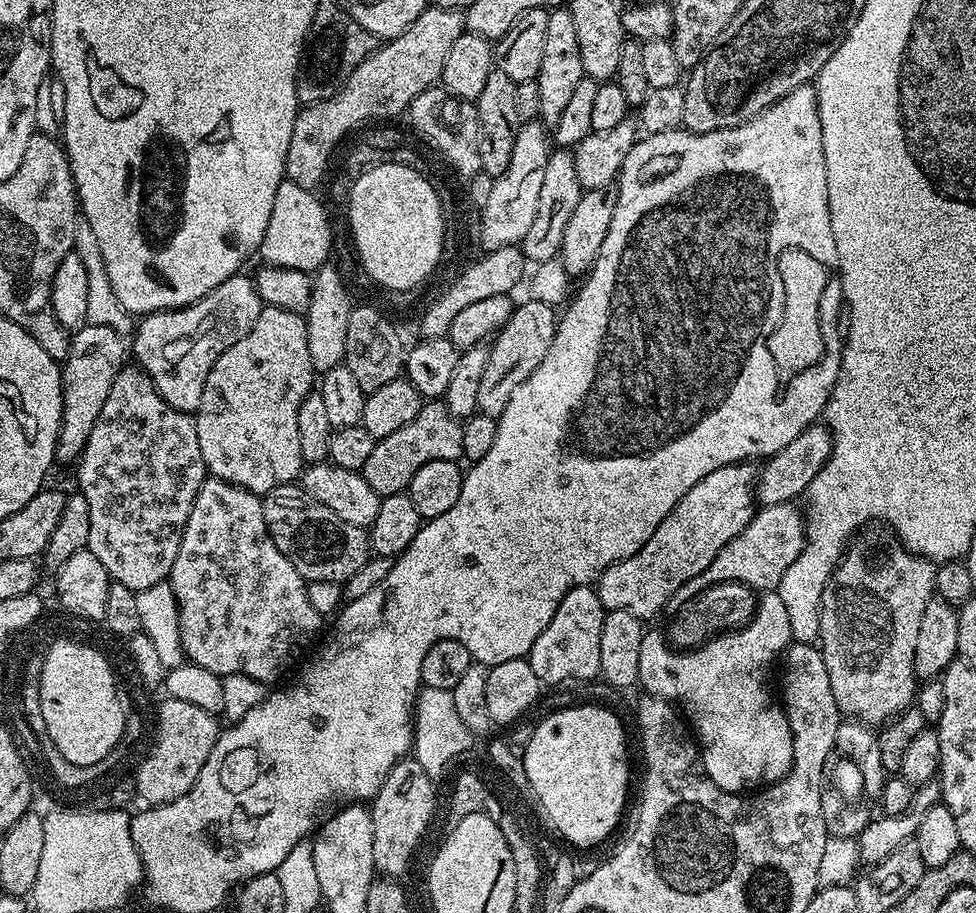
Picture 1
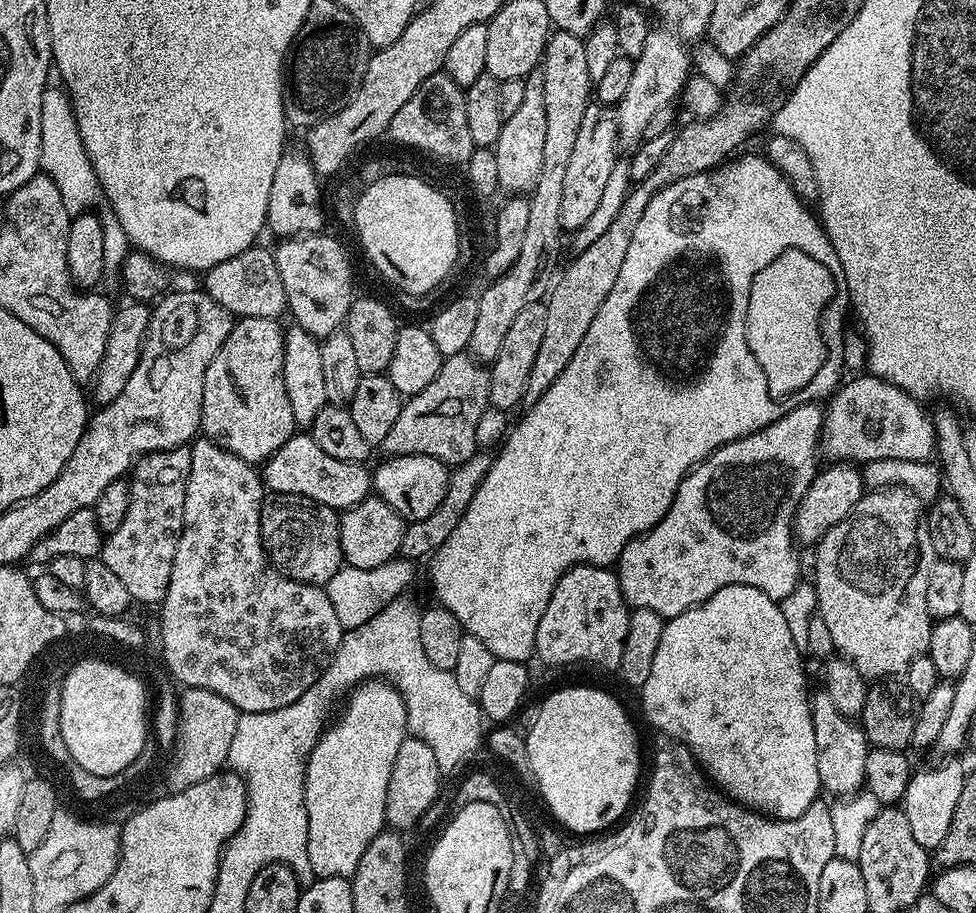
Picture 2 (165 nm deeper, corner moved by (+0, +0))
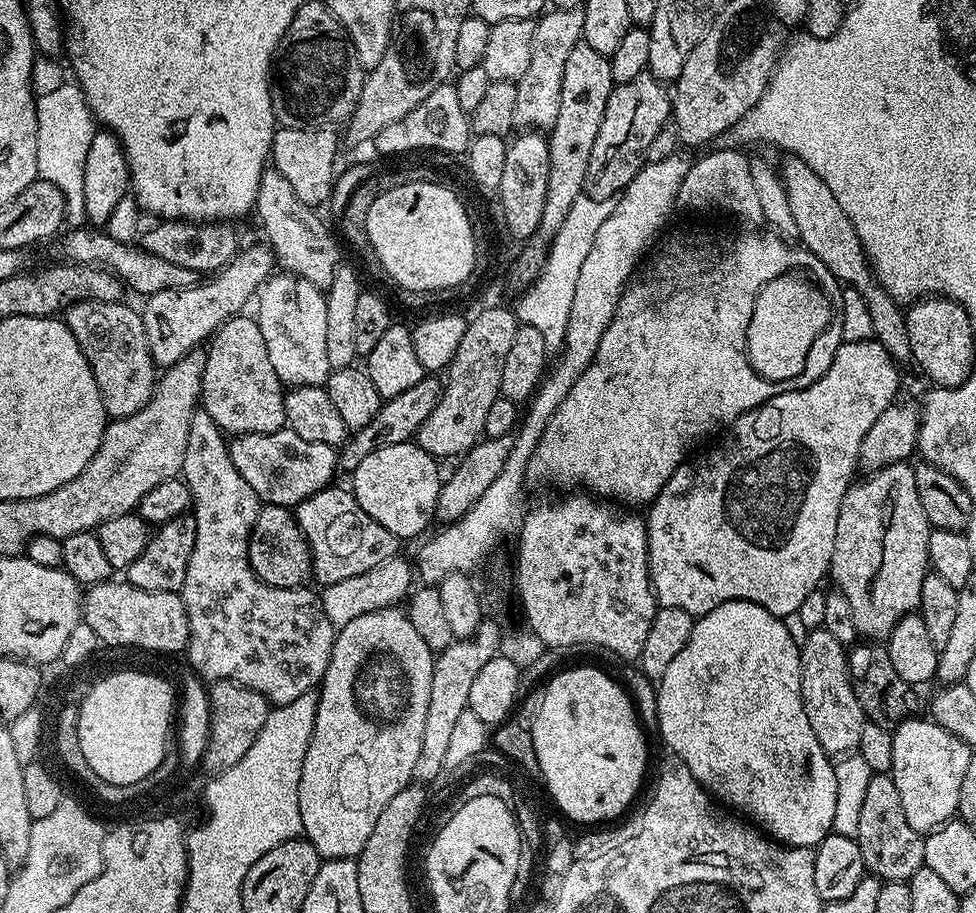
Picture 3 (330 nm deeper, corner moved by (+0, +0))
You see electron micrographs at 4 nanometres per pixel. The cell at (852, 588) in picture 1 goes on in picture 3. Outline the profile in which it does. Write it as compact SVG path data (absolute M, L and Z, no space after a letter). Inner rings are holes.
M911 463L891 464L865 475L864 481L853 483L842 498L838 514L838 530L834 534L834 554L830 580L850 602L850 614L854 614L854 626L861 637L872 642L887 641L888 635L898 626L903 616L915 613L920 607L922 582L927 578L928 533L930 525L918 502L918 490L914 486L915 467Z

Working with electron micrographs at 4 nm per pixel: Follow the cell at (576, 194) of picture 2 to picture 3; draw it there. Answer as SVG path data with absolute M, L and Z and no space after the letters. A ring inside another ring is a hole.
M649 71L638 74L638 78L633 78L631 82L617 84L613 87L610 98L606 102L606 114L602 114L602 126L598 126L598 138L594 138L592 158L593 161L599 163L595 165L586 185L586 195L590 198L619 197L620 193L624 191L624 187L634 178L634 174L638 174L640 167L646 163L648 147L654 139L654 134L658 134L658 130L662 130L662 126L669 123L672 115L672 97L669 89L664 88L667 87Z

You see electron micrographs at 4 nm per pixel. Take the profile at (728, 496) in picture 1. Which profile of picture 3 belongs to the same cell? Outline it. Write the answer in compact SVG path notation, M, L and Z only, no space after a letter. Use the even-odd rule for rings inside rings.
M875 339L843 343L834 354L834 362L820 372L818 382L804 384L798 390L790 390L786 394L778 394L765 404L743 412L738 419L727 425L720 444L714 445L709 452L704 452L701 456L693 455L680 464L646 512L648 577L652 583L652 592L656 595L657 605L661 608L686 610L693 618L705 616L710 610L714 610L714 606L722 606L722 602L731 600L748 600L781 618L800 612L808 600L808 595L819 586L820 579L829 575L834 554L834 534L838 530L838 514L842 498L853 483L852 475L858 472L862 438L866 438L870 426L878 422L878 414L882 414L882 410L886 410L897 399L896 391L900 388L899 370L901 369L898 364Z

